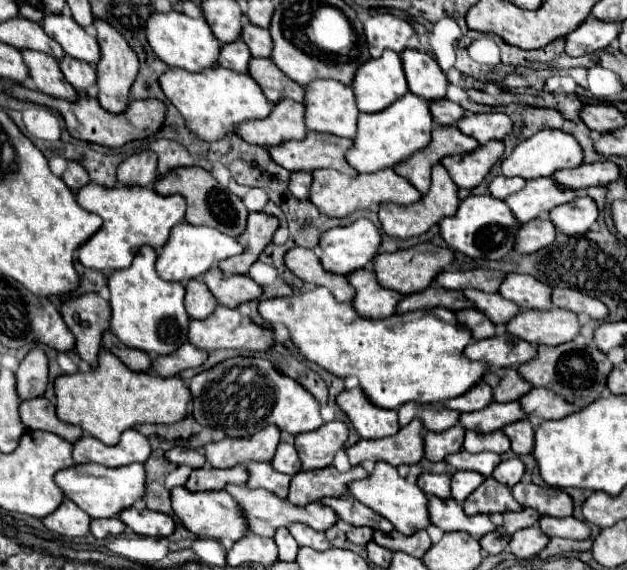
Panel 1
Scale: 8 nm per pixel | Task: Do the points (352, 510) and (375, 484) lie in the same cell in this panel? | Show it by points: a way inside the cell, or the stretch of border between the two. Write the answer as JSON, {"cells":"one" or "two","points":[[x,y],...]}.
{"cells":"two","points":[[348,495],[357,499],[366,507],[373,509],[378,515],[388,519],[394,525],[395,530]]}

